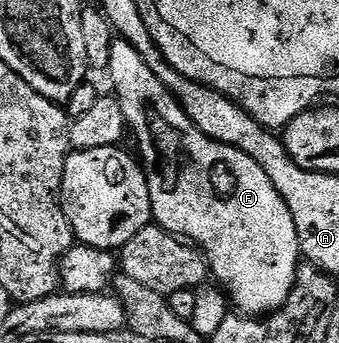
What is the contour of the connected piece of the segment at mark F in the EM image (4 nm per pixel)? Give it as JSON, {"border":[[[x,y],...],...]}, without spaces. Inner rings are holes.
{"border":[[[117,38],[115,42],[113,42],[112,48],[110,49],[110,65],[108,66],[106,75],[107,78],[112,78],[112,87],[116,90],[113,92],[115,98],[119,99],[122,105],[122,113],[128,122],[128,131],[130,132],[131,138],[133,135],[133,137],[136,138],[137,145],[140,146],[141,156],[139,155],[139,158],[142,160],[144,174],[148,176],[153,220],[155,220],[159,226],[163,227],[165,231],[185,241],[191,241],[203,251],[215,282],[226,292],[231,306],[235,308],[237,312],[253,317],[268,317],[279,311],[280,307],[283,306],[294,289],[296,271],[300,268],[302,256],[300,254],[298,233],[294,229],[294,217],[290,213],[286,201],[282,201],[278,189],[274,189],[270,177],[266,177],[262,165],[258,165],[258,161],[254,161],[246,153],[242,153],[238,150],[237,147],[220,143],[217,139],[212,139],[206,133],[202,133],[202,129],[198,129],[194,125],[194,121],[180,108],[180,102],[172,96],[170,89],[166,89],[166,85],[162,85],[162,81],[158,81],[154,69],[150,69],[150,65],[146,65],[146,61],[138,53],[138,49],[134,49],[134,45],[130,45],[124,39]]]}

